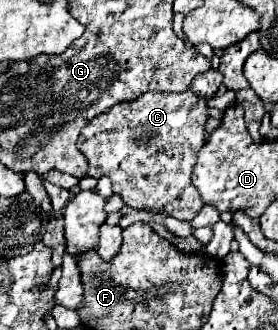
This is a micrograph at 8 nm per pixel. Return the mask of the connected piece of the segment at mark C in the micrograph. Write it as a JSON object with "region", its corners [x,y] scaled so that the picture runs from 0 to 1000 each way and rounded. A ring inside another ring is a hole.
{"region":[[[687,270],[658,282],[522,282],[500,300],[421,312],[378,342],[335,355],[291,397],[277,445],[320,494],[320,536],[392,536],[406,555],[406,585],[471,633],[522,633],[558,645],[594,645],[608,658],[687,670],[730,633],[730,603],[687,555],[694,500],[709,464],[737,433],[737,367],[745,367],[745,300],[723,300]]]}

